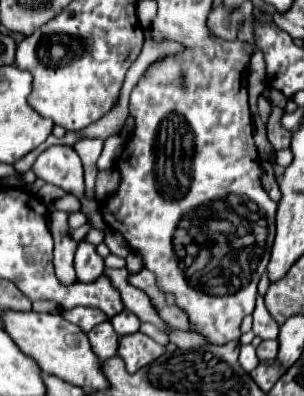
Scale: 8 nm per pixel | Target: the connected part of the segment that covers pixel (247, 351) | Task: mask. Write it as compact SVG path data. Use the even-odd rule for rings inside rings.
M242 345L240 347L240 365L250 373L260 365L260 359L256 355L256 349L252 345Z

